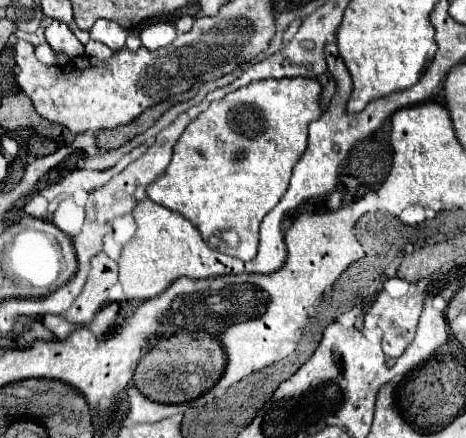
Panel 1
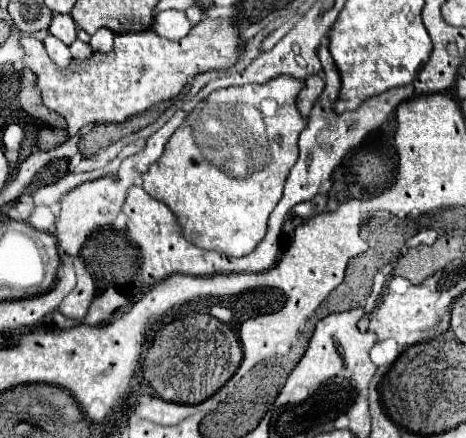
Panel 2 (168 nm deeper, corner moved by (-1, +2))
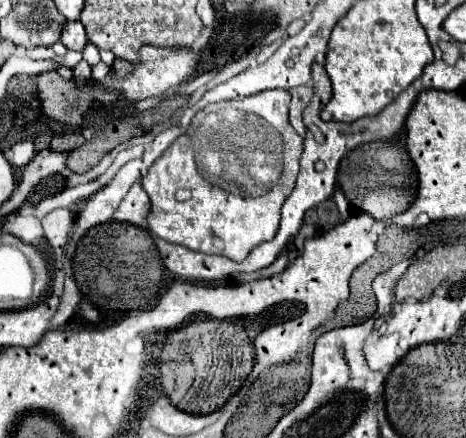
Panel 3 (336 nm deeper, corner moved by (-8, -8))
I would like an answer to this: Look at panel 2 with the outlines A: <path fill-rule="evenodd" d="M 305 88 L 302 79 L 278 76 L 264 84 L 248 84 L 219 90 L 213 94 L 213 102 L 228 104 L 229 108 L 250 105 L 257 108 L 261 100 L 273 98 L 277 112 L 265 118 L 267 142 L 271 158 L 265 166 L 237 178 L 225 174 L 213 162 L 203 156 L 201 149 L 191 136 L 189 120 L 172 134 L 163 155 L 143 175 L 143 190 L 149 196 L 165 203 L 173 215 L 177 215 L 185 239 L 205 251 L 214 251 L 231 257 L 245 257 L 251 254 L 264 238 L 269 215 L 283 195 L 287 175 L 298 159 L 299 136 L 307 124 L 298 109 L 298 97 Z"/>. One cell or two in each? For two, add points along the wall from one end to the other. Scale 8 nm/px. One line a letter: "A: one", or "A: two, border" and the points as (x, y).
A: one

